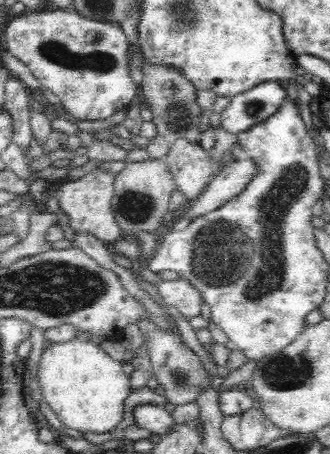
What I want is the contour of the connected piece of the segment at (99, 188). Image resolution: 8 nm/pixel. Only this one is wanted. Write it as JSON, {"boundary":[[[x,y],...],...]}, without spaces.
{"boundary":[[[96,169],[79,180],[67,184],[62,183],[57,189],[53,189],[51,185],[53,182],[50,182],[51,194],[56,194],[56,198],[60,201],[59,212],[68,214],[68,218],[70,218],[69,226],[73,230],[89,232],[109,246],[122,238],[121,228],[111,209],[114,176],[114,173],[104,173]]]}

